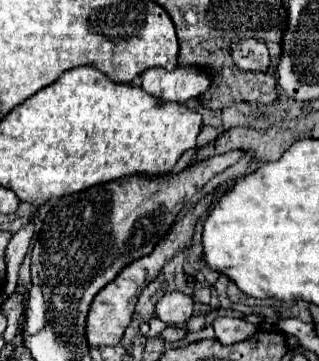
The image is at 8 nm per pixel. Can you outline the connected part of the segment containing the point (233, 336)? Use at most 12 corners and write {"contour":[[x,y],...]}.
{"contour":[[215,318],[211,326],[221,344],[235,344],[255,334],[239,318]]}

